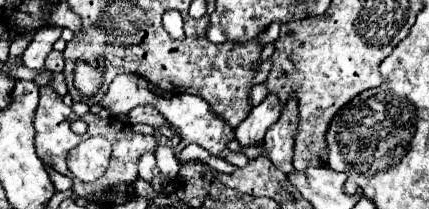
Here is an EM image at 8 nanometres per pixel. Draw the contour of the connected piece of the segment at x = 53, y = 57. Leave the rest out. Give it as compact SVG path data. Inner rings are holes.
M51 50L45 60L45 68L51 72L63 72L63 54L57 50Z

